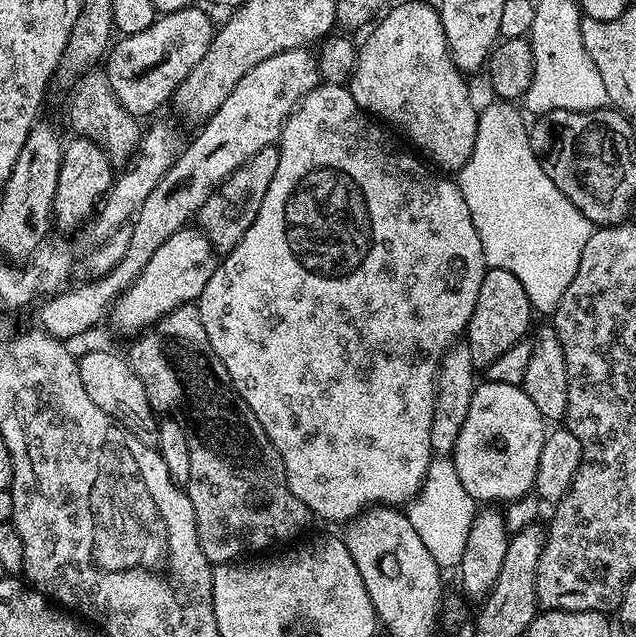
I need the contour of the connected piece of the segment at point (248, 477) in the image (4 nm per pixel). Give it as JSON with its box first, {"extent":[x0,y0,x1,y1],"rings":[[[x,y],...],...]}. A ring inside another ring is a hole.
{"extent":[127,304,311,563],"rings":[[[190,304],[175,308],[166,318],[160,318],[156,326],[136,335],[134,342],[137,343],[130,348],[129,354],[127,353],[127,361],[130,370],[139,376],[139,380],[147,392],[149,405],[154,408],[160,408],[160,406],[173,406],[177,402],[178,408],[185,410],[183,425],[186,434],[189,436],[189,447],[191,448],[191,476],[189,477],[187,493],[195,512],[199,548],[203,548],[203,556],[207,556],[209,563],[231,562],[248,555],[245,554],[248,550],[265,550],[268,546],[275,545],[276,542],[285,542],[288,538],[293,538],[296,534],[303,533],[308,528],[309,521],[311,521],[307,504],[303,504],[303,500],[299,500],[299,496],[295,496],[295,492],[291,492],[291,488],[287,484],[287,476],[285,475],[285,469],[283,468],[279,452],[271,444],[267,432],[263,432],[263,424],[259,424],[255,412],[251,412],[251,408],[245,404],[245,401],[239,396],[237,389],[234,388],[227,368],[223,368],[223,360],[219,360],[219,356],[215,356],[215,352],[211,348],[211,340],[207,340],[207,332],[203,329],[203,320],[199,316],[196,305]]]}

